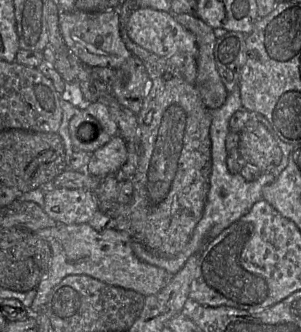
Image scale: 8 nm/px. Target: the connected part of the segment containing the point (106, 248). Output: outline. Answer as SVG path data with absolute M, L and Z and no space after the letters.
M88 223L57 224L33 232L49 244L51 259L47 273L36 288L29 314L38 314L45 309L52 289L68 275L88 275L110 285L134 290L143 296L159 292L171 276L164 269L139 260L132 250L130 235L116 228L97 231Z

